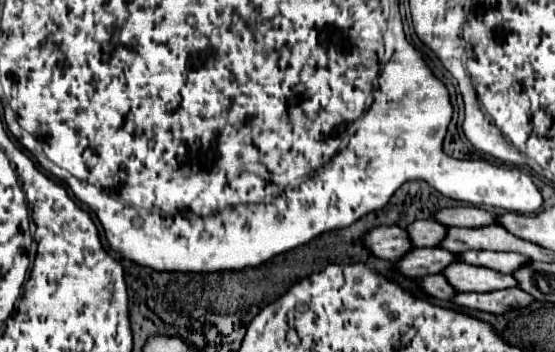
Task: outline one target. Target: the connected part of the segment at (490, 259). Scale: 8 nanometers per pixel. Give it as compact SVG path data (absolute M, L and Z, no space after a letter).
M463 251L457 255L457 259L461 263L489 267L489 269L499 271L499 273L513 273L525 261L529 261L529 259L523 259L523 255L511 255L511 253L503 255L503 253L495 253L495 251Z

